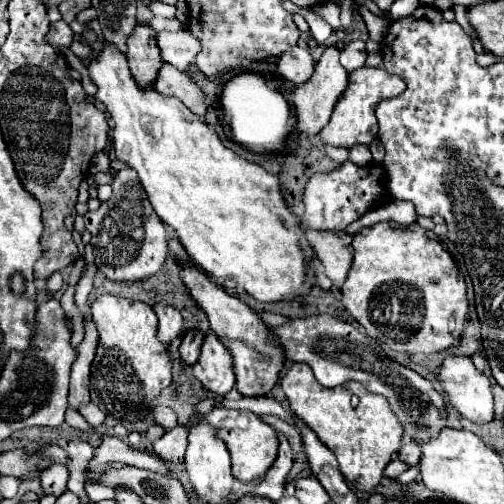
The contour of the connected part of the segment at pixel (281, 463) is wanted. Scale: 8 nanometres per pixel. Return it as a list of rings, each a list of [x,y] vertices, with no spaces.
[[[279,436],[279,440],[281,440],[279,442],[279,456],[273,462],[271,470],[261,480],[261,484],[249,492],[249,496],[253,496],[253,498],[267,498],[271,502],[277,502],[283,496],[287,474],[293,464],[293,452],[291,452],[291,446],[285,436]]]

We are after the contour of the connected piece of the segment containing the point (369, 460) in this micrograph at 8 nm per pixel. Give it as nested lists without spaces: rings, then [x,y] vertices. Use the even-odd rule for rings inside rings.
[[[293,364],[287,370],[287,374],[283,376],[281,388],[283,388],[283,392],[289,400],[291,412],[295,412],[319,436],[319,440],[335,454],[335,458],[339,462],[339,472],[345,476],[345,480],[361,492],[373,490],[381,482],[383,470],[391,462],[393,454],[397,454],[401,450],[401,440],[403,440],[401,422],[397,420],[395,412],[389,408],[389,402],[385,402],[383,396],[365,390],[365,386],[359,384],[359,382],[345,382],[345,384],[333,388],[333,390],[325,390],[317,382],[317,378],[313,376],[313,370],[309,370],[309,366],[305,366],[305,364]],[[353,394],[359,396],[359,406],[357,408],[351,406],[351,396]]]

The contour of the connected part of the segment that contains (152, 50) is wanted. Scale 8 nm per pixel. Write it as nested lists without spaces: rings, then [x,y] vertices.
[[[137,26],[133,34],[129,36],[129,50],[127,50],[127,60],[129,60],[129,70],[137,86],[151,88],[157,82],[159,68],[161,68],[161,58],[157,54],[157,44],[153,42],[155,30],[149,26]]]

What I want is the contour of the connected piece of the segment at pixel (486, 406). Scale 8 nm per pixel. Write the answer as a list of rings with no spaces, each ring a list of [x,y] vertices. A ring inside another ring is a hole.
[[[445,356],[437,378],[461,416],[475,424],[493,420],[493,392],[489,378],[477,372],[471,358]]]

